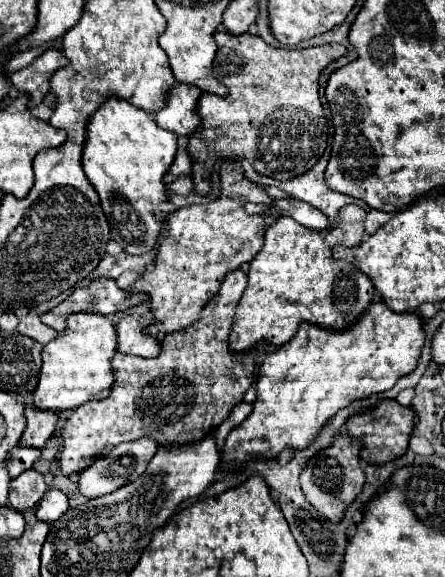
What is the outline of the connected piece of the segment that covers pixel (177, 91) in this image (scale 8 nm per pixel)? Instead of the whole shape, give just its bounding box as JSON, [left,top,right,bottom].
[154,84,202,138]

